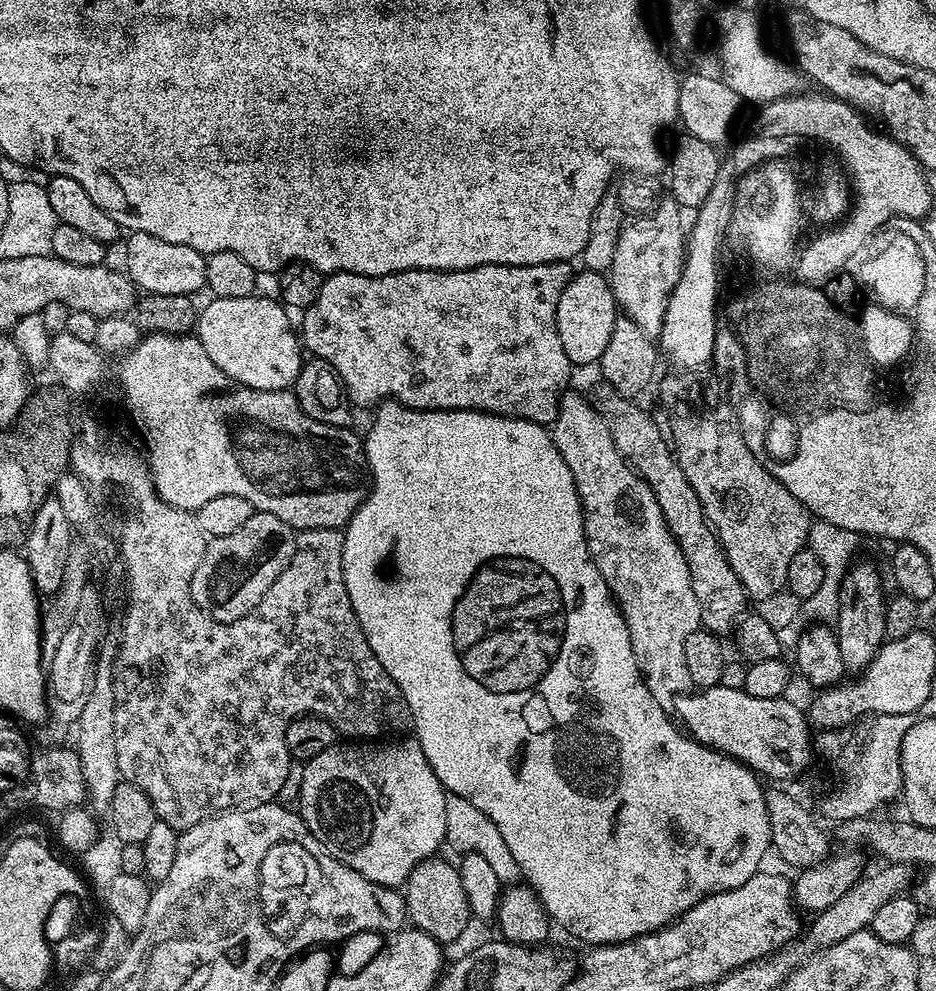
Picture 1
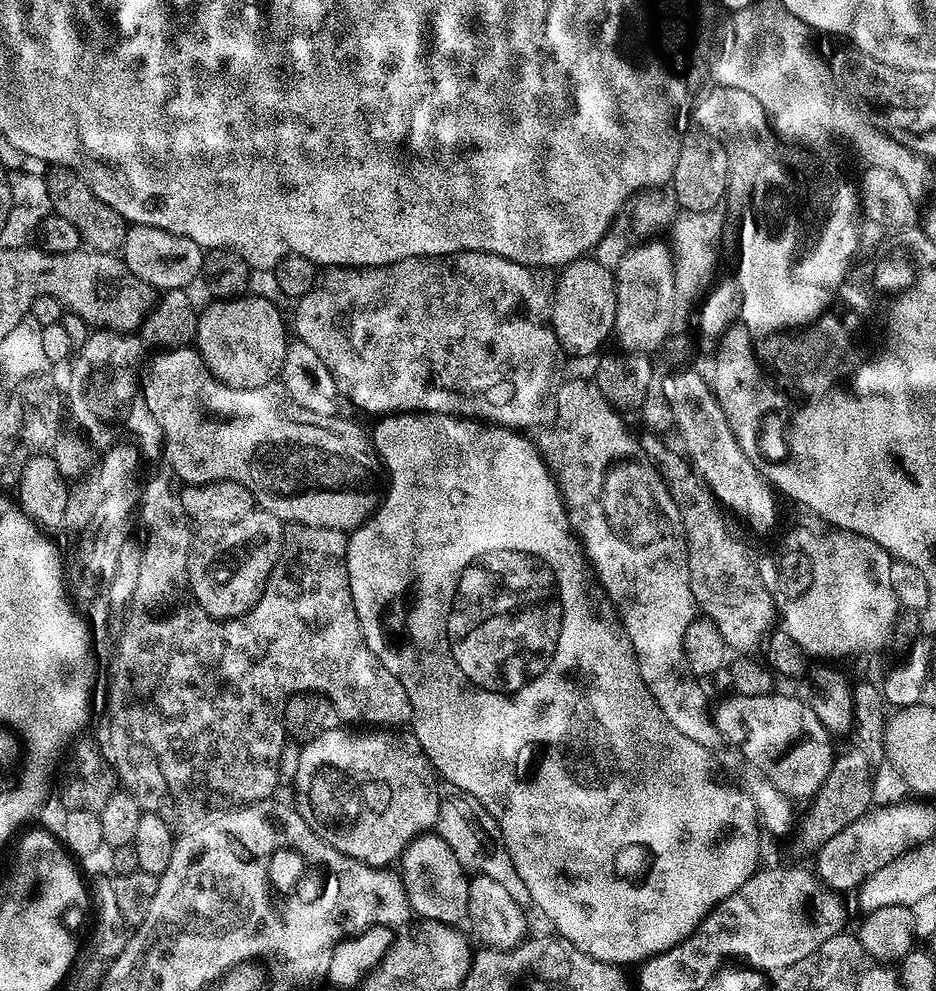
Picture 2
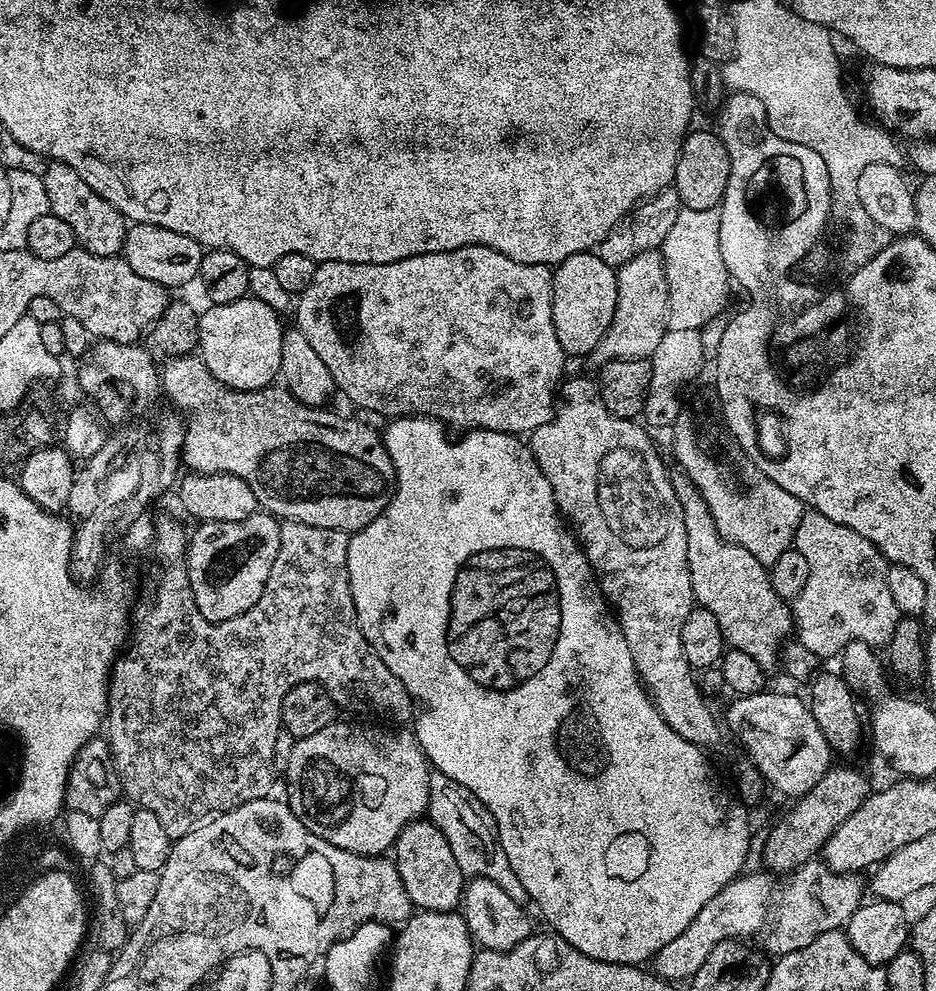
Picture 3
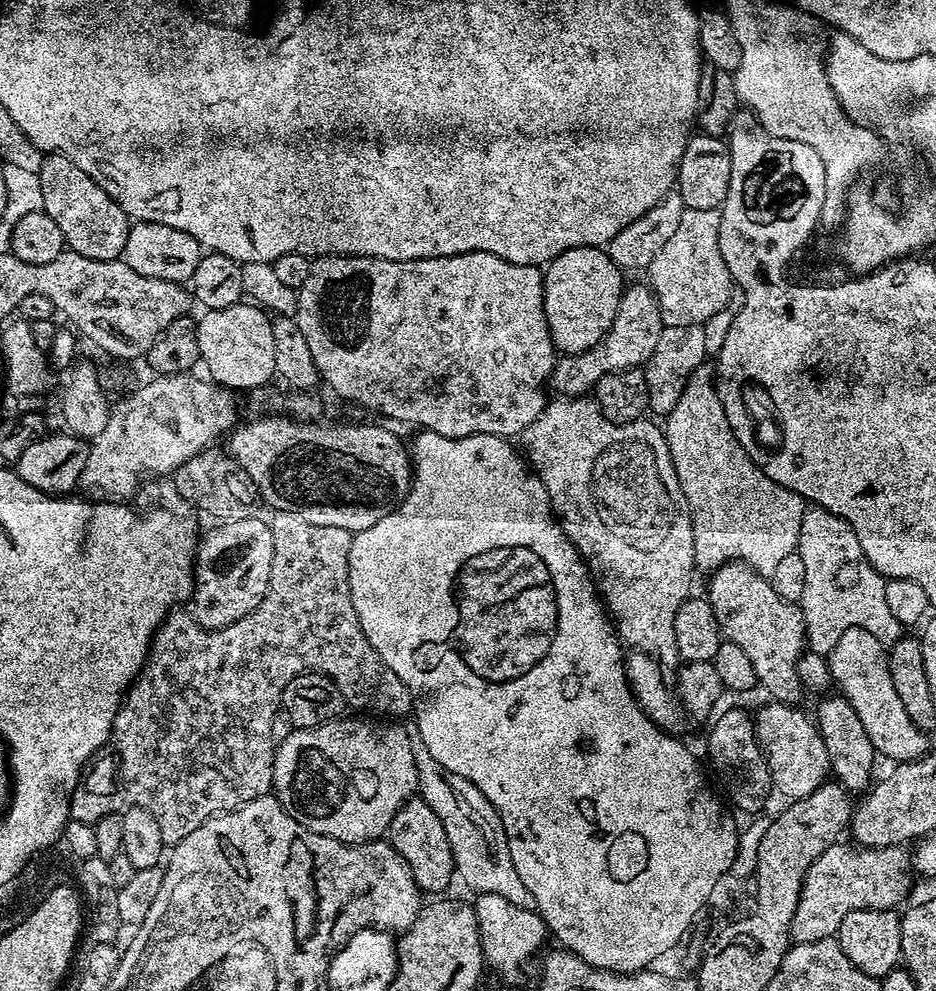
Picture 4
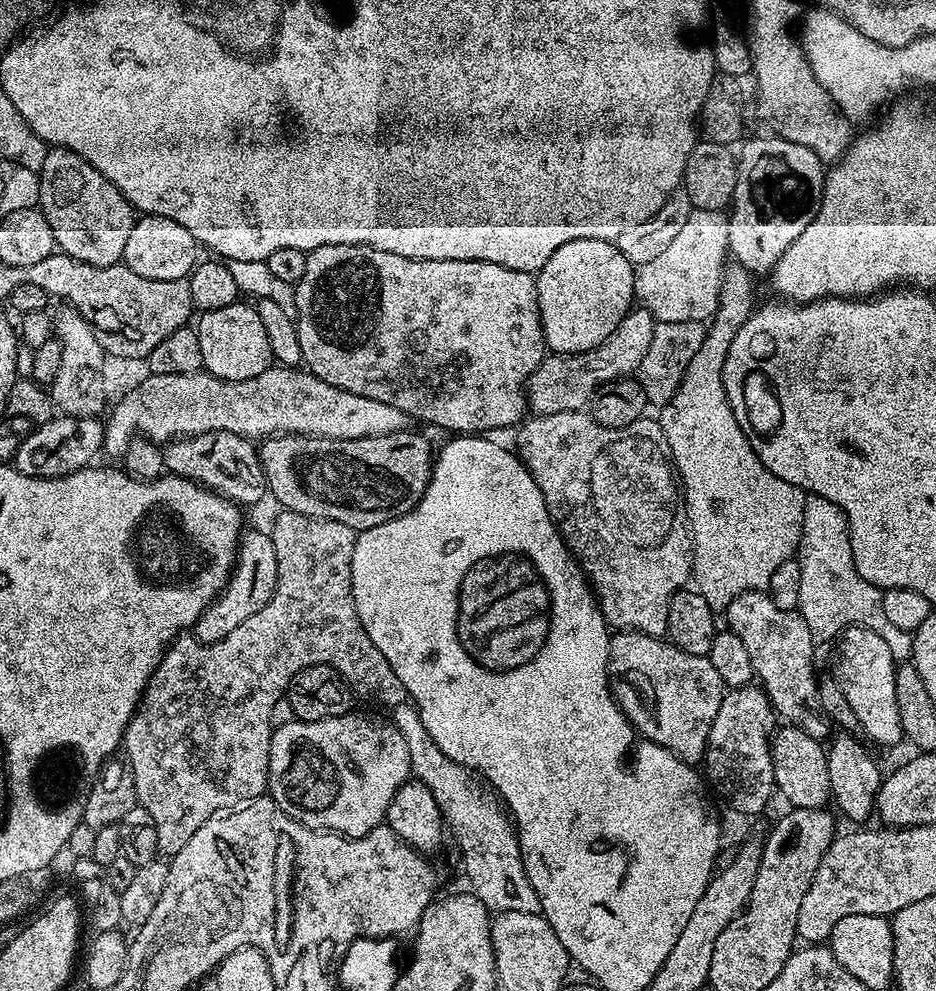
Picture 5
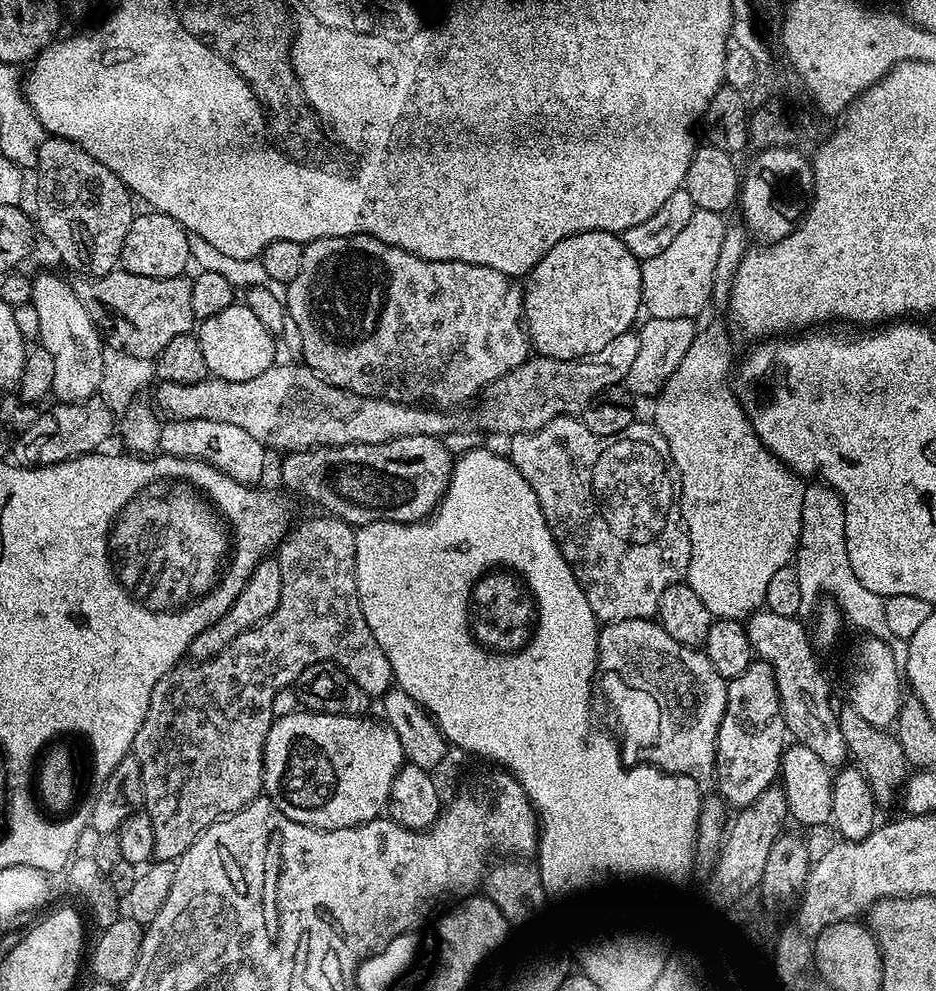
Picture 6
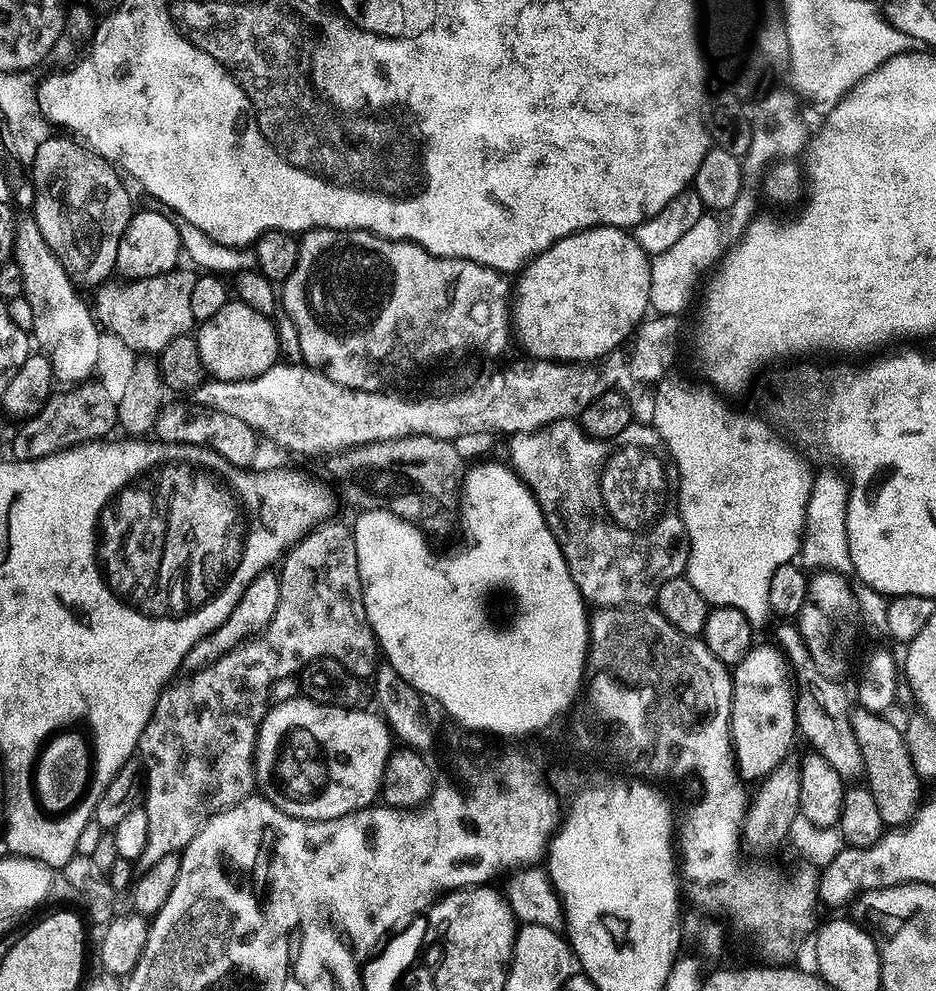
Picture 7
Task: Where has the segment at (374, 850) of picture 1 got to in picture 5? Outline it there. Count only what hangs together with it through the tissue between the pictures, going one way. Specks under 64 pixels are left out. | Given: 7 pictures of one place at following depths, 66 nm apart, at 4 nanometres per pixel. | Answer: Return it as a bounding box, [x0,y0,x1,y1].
[267,716,412,838]

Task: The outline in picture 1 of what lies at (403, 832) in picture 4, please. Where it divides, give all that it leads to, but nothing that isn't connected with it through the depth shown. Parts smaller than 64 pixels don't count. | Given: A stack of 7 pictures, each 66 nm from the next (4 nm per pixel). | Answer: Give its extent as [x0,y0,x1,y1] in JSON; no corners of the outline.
[402,855,473,945]

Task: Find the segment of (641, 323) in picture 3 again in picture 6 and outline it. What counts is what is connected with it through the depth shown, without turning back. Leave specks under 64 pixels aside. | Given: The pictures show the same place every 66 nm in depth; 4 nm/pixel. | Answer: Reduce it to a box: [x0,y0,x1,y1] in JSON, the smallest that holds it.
[472,331,639,434]

